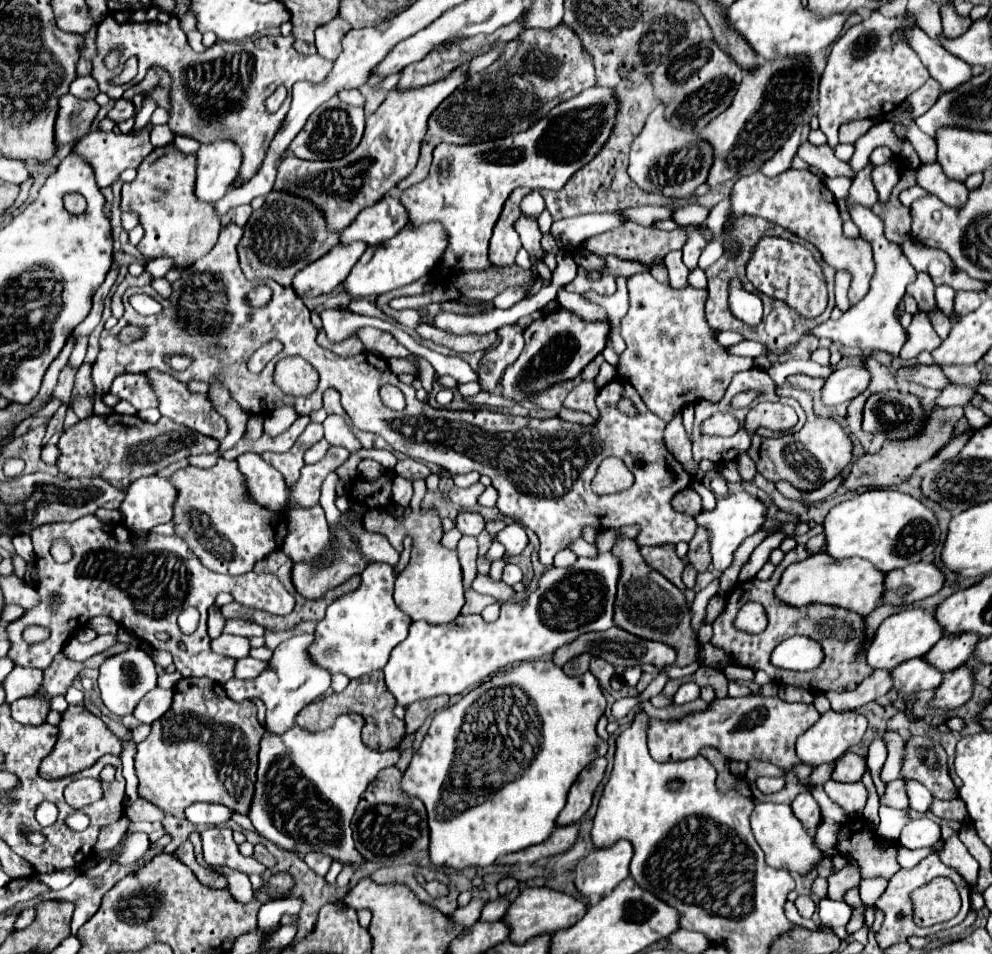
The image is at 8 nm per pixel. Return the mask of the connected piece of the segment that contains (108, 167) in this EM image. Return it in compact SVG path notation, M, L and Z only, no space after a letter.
M151 124L147 128L143 128L141 132L129 132L129 134L113 134L113 132L107 134L107 132L95 130L77 142L73 146L73 152L77 152L77 156L85 158L85 162L91 164L97 186L105 188L105 186L111 186L125 168L137 168L141 164L141 160L151 154L153 146L149 142L149 130L151 130Z

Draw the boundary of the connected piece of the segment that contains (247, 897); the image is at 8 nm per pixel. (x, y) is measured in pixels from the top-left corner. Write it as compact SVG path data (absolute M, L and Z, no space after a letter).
M219 868L221 874L227 878L227 886L229 886L229 892L231 896L237 900L237 902L251 902L253 900L253 890L251 890L251 882L249 882L249 876L243 874L243 872L235 872L235 870L229 870L229 868Z

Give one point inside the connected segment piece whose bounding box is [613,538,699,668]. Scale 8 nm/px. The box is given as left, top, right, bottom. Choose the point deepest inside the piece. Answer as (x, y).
(648, 605)

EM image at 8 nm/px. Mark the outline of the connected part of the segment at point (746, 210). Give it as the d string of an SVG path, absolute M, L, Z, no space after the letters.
M789 168L781 172L775 178L767 178L761 172L753 172L749 176L741 176L729 194L731 212L727 216L727 222L733 222L745 214L749 216L761 216L773 224L779 224L781 228L793 232L795 236L811 242L823 256L823 260L833 266L835 270L845 270L851 274L851 286L849 286L849 306L855 306L865 292L869 290L869 280L873 276L875 264L871 246L861 238L845 238L843 236L843 222L837 210L835 196L827 190L823 180L815 176L809 170L795 170Z

